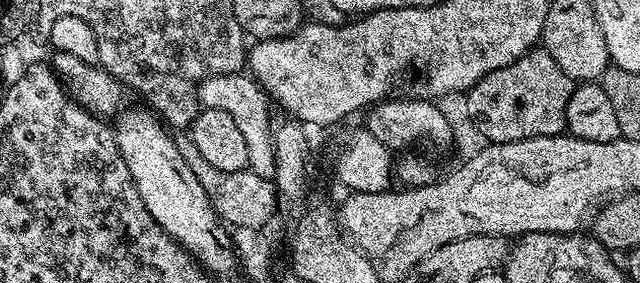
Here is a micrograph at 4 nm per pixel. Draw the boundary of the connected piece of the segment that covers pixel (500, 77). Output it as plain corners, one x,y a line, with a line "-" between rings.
537,46
522,58
486,74
478,83
469,88
468,116
472,124
493,144
518,142
539,136
559,136
568,127
566,108
572,97
574,82
562,74
562,66
550,58
542,46

